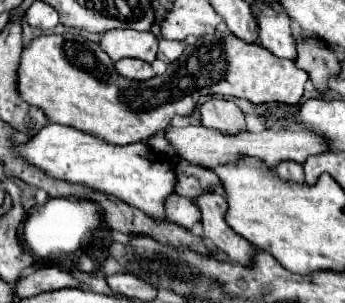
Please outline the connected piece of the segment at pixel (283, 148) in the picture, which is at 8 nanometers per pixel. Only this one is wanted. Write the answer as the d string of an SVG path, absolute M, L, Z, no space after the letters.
M186 126L186 128L168 128L166 140L174 146L174 152L178 158L198 164L202 168L214 170L218 164L234 162L242 156L254 156L264 160L270 168L276 168L280 160L294 160L294 162L304 162L308 156L318 154L328 150L318 136L312 132L306 132L304 128L300 130L262 130L262 132L238 132L238 134L224 134L220 130L212 130L206 126Z

